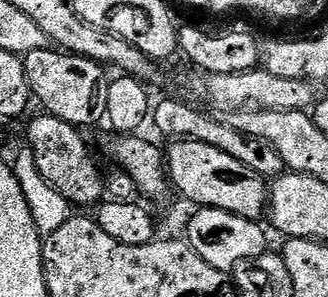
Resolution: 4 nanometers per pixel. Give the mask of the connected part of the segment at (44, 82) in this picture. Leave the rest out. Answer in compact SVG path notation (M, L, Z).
M51 48L28 52L24 55L24 61L33 101L39 102L45 113L79 128L94 126L106 118L110 82L106 78L107 71L91 58L82 58L78 54L67 54L61 49Z

